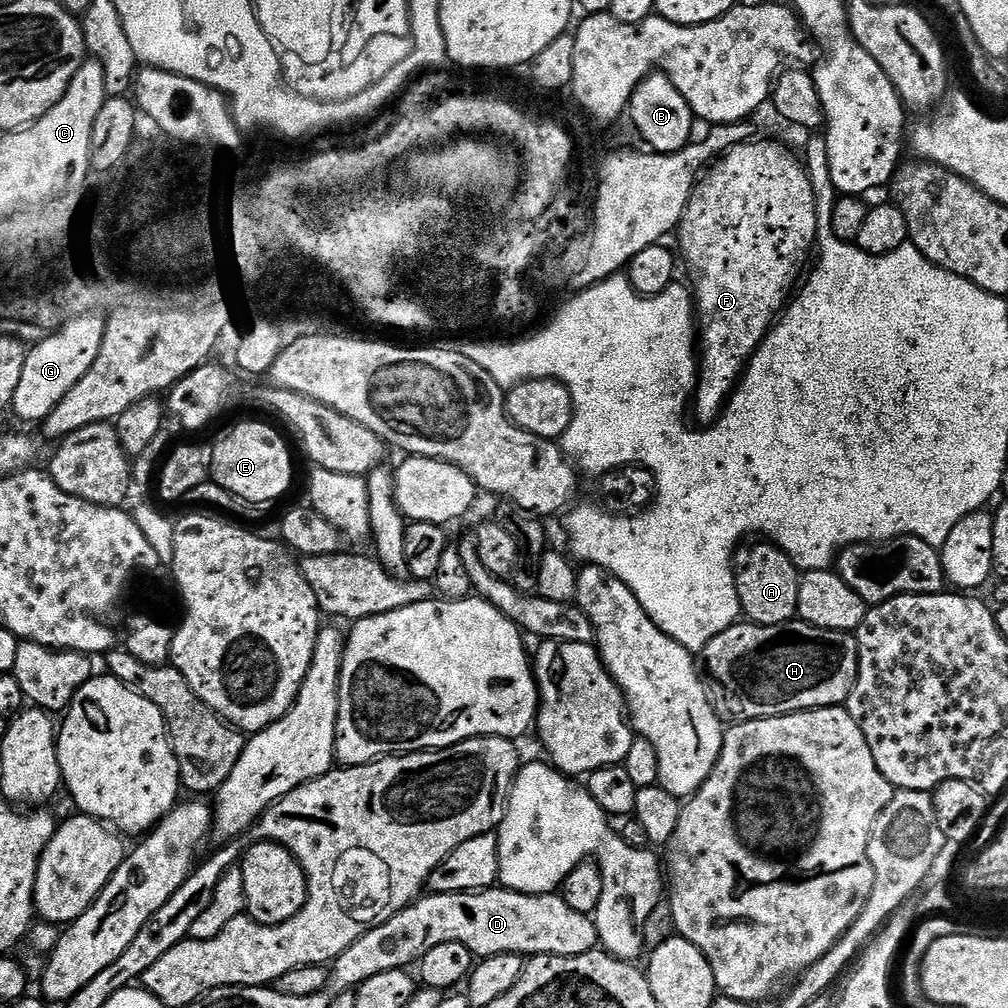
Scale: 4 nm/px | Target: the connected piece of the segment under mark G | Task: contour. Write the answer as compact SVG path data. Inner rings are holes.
M101 315L76 317L61 328L61 332L53 331L45 335L48 337L41 344L27 349L28 357L22 366L22 378L18 378L18 390L14 390L10 405L11 411L16 411L20 420L47 420L58 402L70 394L70 390L94 366L98 358L105 331L105 319Z

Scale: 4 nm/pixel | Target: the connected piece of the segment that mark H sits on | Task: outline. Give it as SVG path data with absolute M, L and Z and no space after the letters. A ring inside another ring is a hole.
M799 618L790 624L765 628L751 622L737 622L722 630L718 638L714 638L704 647L702 668L710 681L710 696L715 707L725 717L728 715L729 721L761 720L785 716L791 712L809 712L812 708L847 705L848 695L855 688L858 678L860 651L853 633L827 632L821 628L811 628Z

